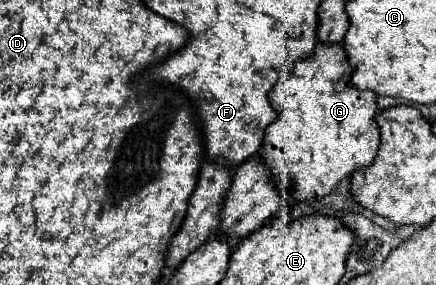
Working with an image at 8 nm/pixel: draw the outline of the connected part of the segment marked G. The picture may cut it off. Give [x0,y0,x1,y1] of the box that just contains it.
[262,43,380,205]

